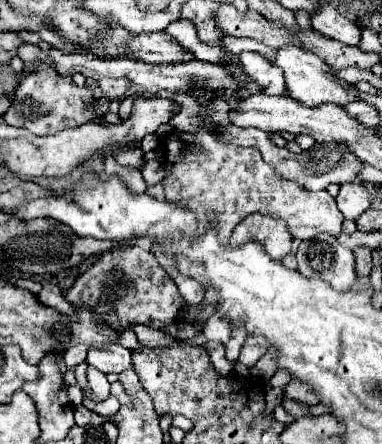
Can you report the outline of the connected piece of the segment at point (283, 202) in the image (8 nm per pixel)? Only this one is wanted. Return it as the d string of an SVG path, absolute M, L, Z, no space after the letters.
M205 128L197 134L173 132L167 138L165 170L165 198L169 202L181 202L195 210L197 218L201 220L201 228L213 222L217 226L217 236L223 244L229 242L229 236L237 222L255 212L283 220L291 236L299 240L309 240L321 232L335 238L341 234L343 214L339 212L335 198L329 196L329 192L307 192L293 182L277 178L277 174L273 174L273 168L263 162L257 150L223 146Z

